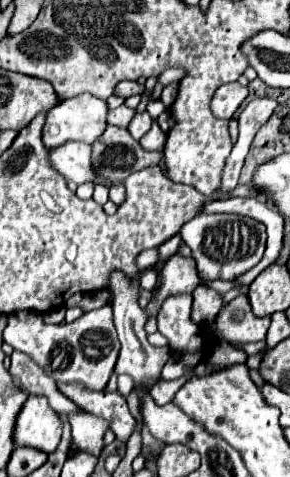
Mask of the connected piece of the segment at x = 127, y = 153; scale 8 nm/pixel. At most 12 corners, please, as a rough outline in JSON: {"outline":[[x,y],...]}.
{"outline":[[107,126],[93,144],[97,174],[123,182],[157,166],[163,150],[143,150],[127,128]]}

